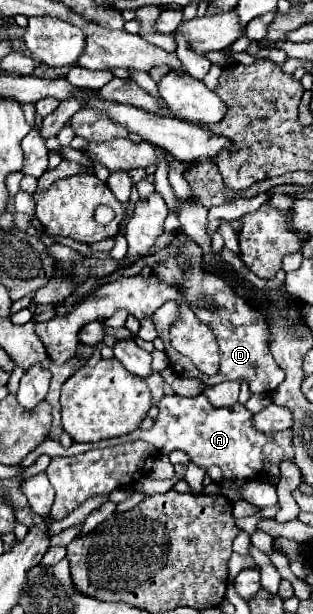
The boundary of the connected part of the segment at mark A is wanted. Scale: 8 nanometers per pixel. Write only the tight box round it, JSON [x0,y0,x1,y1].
[18,394,292,482]

